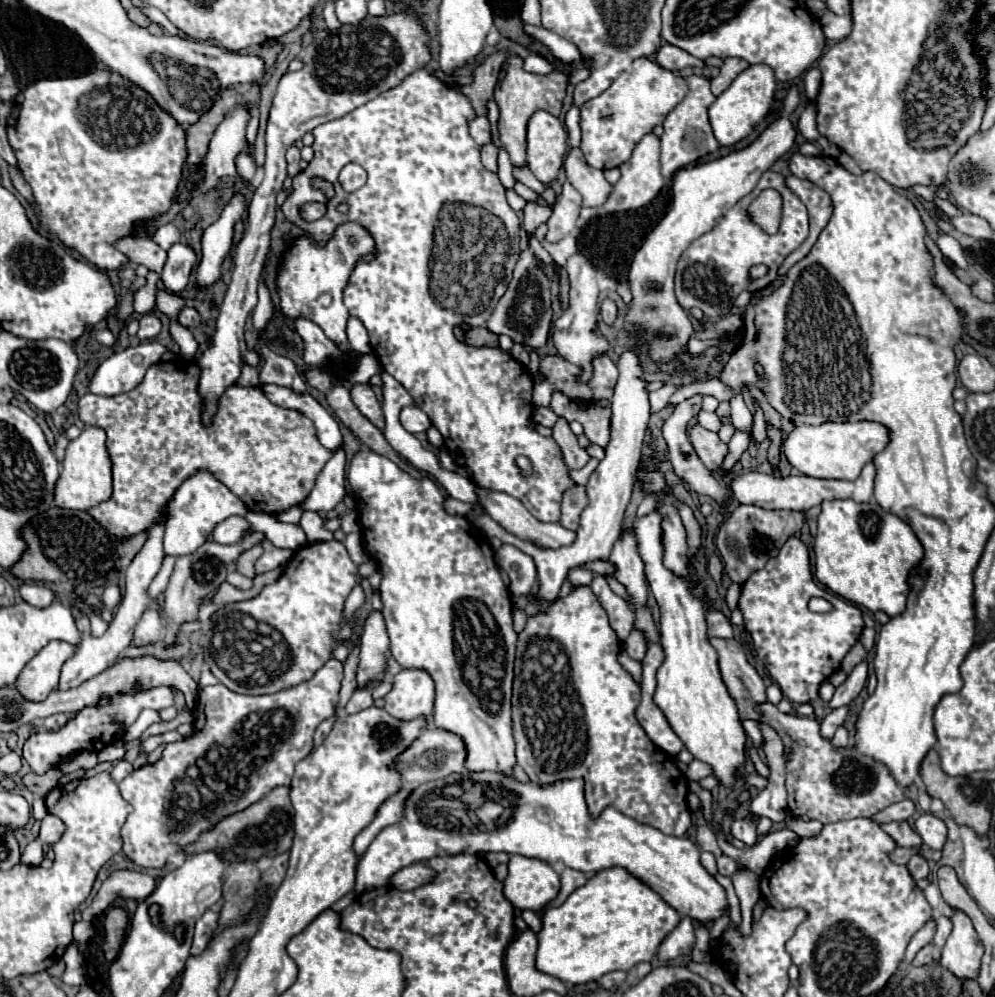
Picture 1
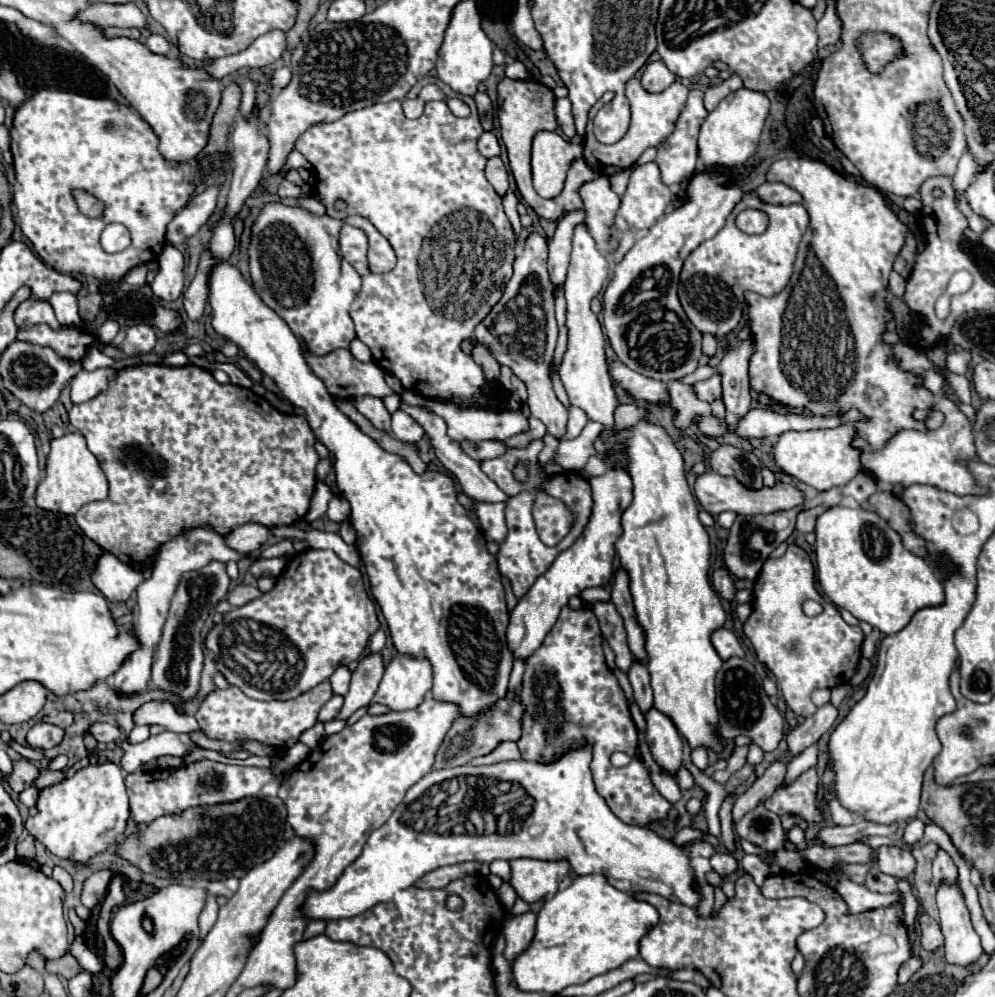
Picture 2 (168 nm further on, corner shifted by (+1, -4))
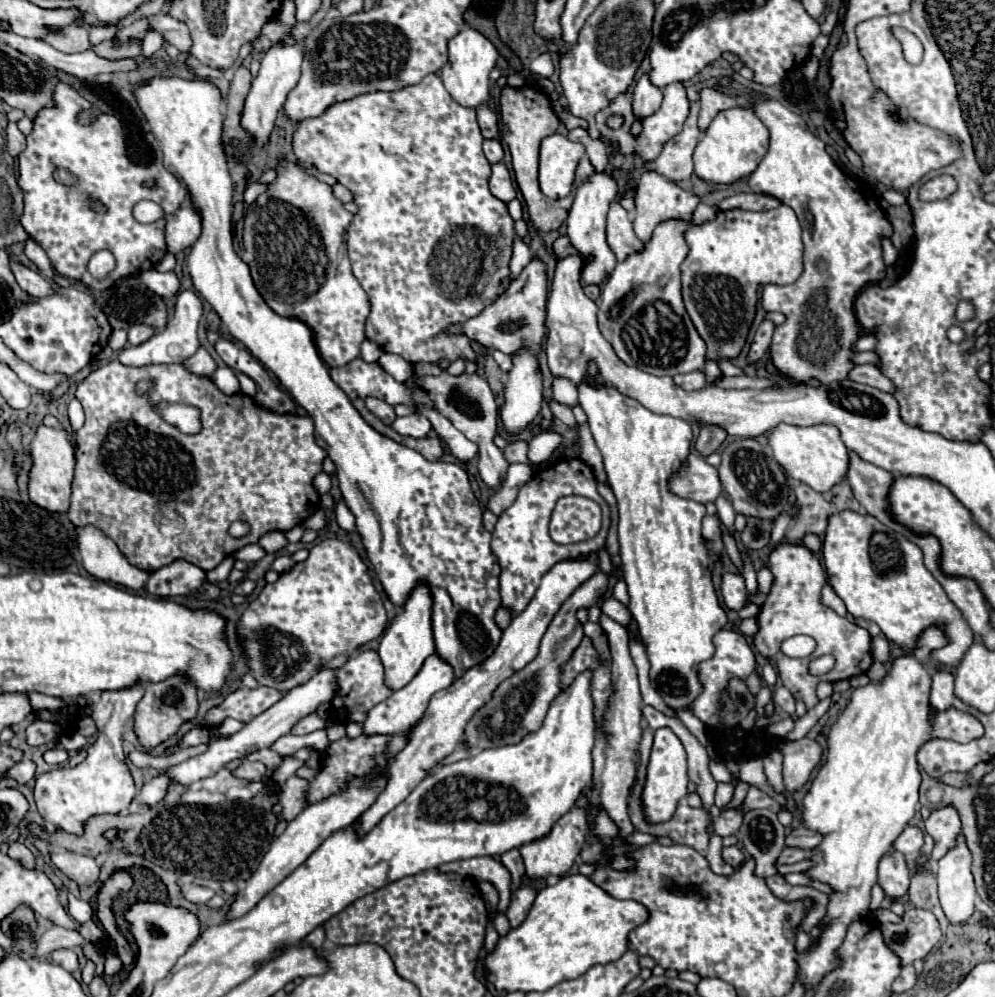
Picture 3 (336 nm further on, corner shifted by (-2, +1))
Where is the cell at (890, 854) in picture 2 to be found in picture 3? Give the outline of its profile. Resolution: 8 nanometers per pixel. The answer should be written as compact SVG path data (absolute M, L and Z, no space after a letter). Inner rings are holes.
M890 850L882 856L878 868L878 884L890 898L902 898L908 892L910 868L904 854Z

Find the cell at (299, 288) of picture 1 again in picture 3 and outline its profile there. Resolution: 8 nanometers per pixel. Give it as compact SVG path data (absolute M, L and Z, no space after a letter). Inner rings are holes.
M282 158L278 178L270 188L248 206L244 214L244 250L242 260L250 266L254 286L266 304L280 316L302 320L316 336L316 346L328 366L344 366L360 356L360 344L366 340L364 322L370 312L368 296L352 274L346 256L344 234L352 214L342 208L342 202L332 196L332 188L314 176L308 176L292 158Z

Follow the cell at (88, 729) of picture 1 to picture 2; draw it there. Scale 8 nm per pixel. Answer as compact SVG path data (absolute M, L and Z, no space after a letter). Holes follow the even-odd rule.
M149 701L143 707L139 707L135 711L135 723L137 725L161 725L167 731L175 731L175 733L199 731L195 717L179 715L171 703L159 703L159 701Z

